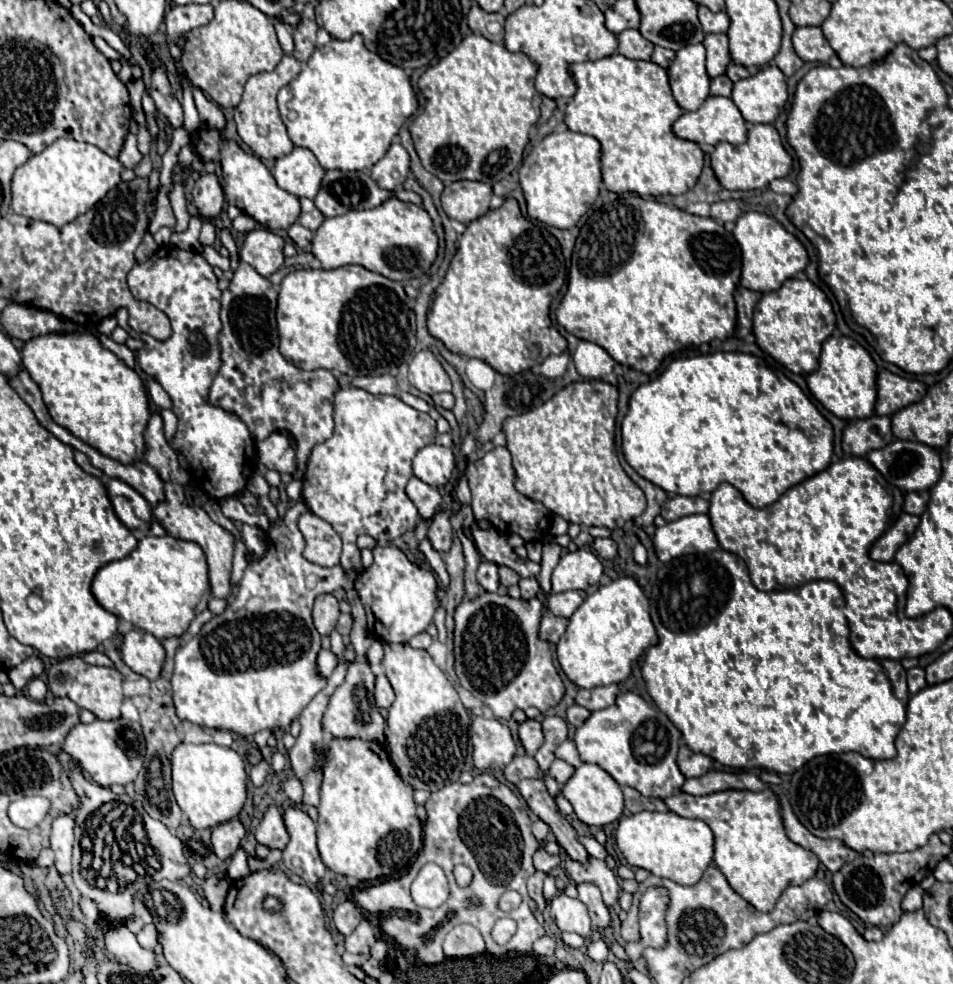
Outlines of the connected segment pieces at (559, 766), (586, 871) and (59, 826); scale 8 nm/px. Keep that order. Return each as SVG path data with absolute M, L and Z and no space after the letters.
M554 760L554 762L550 764L550 770L548 770L548 774L550 774L560 786L572 776L572 772L574 772L574 768L572 768L570 764L566 764L564 760Z
M566 858L566 873L578 884L592 882L592 884L597 885L608 908L617 904L620 886L616 874L606 866L604 860L590 858L590 862L586 866L580 866L578 862Z
M64 814L54 818L52 832L50 832L50 848L56 854L56 868L62 876L72 870L70 868L73 850L72 840L74 840L74 820L64 816Z

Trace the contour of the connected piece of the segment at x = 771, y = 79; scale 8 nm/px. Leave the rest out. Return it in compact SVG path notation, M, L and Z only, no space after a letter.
M776 66L762 68L754 76L738 80L732 88L732 102L752 124L772 124L786 100L786 78Z

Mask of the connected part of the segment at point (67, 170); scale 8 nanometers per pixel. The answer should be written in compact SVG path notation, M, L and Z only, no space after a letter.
M58 138L40 154L28 158L26 164L16 168L12 178L12 210L20 216L64 226L88 212L112 188L120 184L122 164L110 158L100 148L78 142L74 138Z

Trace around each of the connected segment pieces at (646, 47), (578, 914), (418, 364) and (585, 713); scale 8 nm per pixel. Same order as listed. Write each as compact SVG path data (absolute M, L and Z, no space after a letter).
M624 30L618 36L618 52L634 60L650 60L654 44L644 40L638 30Z
M564 892L554 896L552 902L550 902L550 908L552 908L552 918L554 922L558 924L558 928L562 932L576 932L584 938L590 936L592 932L592 926L590 926L590 916L588 916L588 910L586 906L576 900L576 898L568 898Z
M422 350L414 356L408 372L410 384L424 392L424 394L436 394L436 392L450 392L452 384L448 374L442 370L440 362L434 358L430 350Z
M574 704L574 706L570 706L570 708L566 710L566 720L568 720L568 724L570 724L572 728L578 728L588 716L590 716L590 710L580 708L578 704Z

